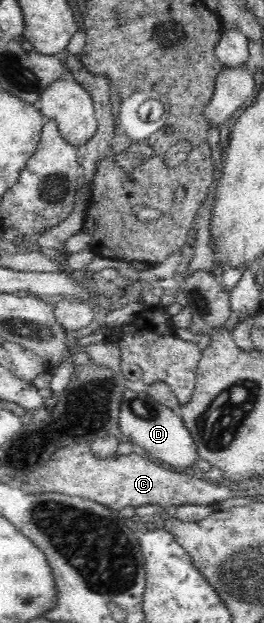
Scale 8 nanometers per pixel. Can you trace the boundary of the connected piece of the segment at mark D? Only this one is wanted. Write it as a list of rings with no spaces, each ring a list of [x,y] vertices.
[[[124,390],[121,393],[120,414],[118,414],[119,428],[124,440],[132,441],[138,451],[152,458],[165,461],[174,467],[195,467],[199,459],[197,449],[188,428],[182,418],[174,410],[160,404],[150,397],[147,390]]]

